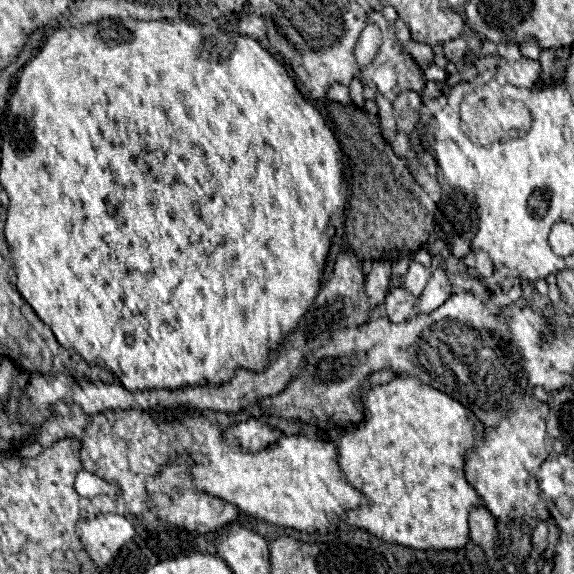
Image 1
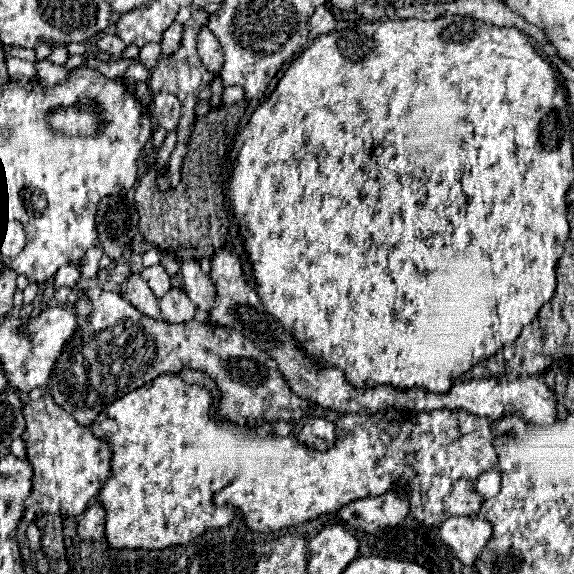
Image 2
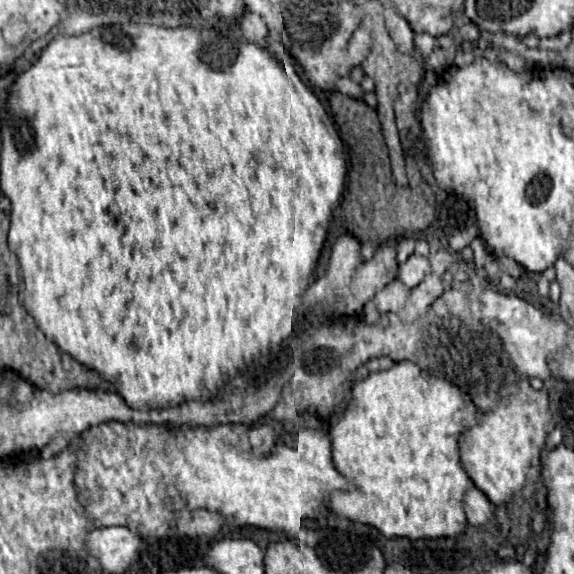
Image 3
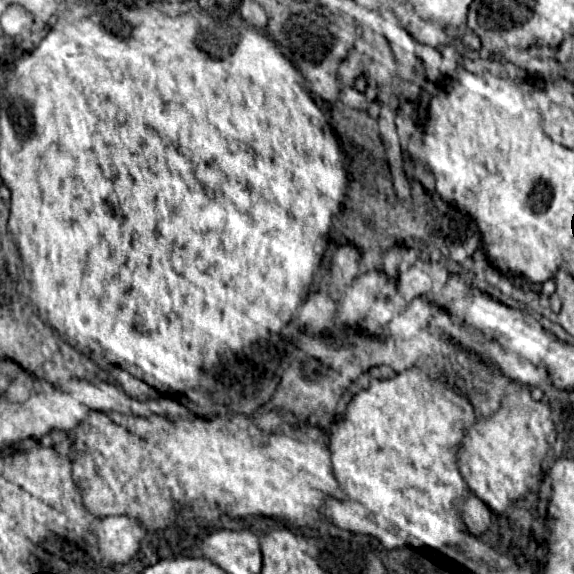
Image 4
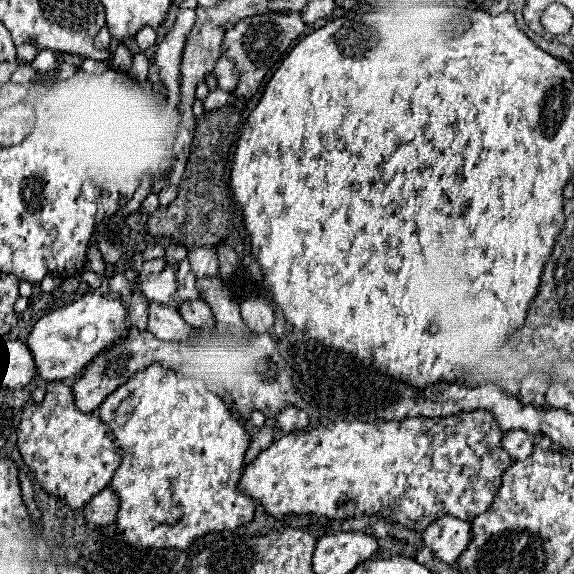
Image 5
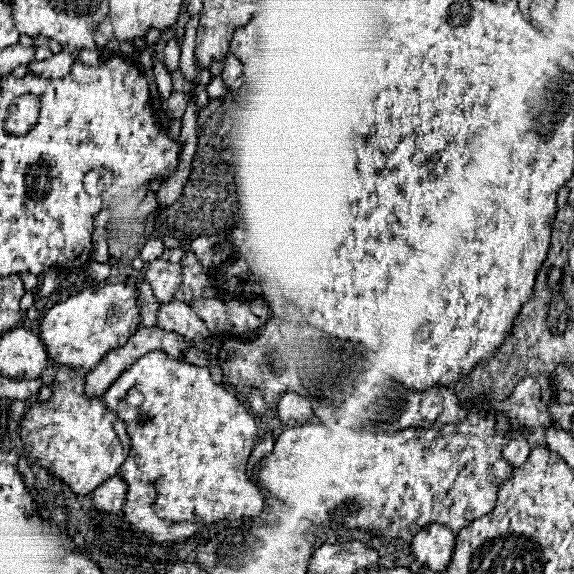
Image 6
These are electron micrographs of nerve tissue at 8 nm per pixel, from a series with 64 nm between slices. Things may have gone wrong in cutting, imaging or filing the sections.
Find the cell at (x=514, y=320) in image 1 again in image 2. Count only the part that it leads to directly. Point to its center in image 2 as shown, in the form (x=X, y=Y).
(x=29, y=350)

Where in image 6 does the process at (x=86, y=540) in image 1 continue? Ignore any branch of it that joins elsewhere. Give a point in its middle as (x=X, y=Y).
(x=432, y=547)

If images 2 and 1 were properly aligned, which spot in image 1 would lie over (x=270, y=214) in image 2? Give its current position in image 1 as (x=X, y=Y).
(x=303, y=214)

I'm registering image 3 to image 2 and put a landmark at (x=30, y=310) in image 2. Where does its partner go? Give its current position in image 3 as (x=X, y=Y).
(x=542, y=300)

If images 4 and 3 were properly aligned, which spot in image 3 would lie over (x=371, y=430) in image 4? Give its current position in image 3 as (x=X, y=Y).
(x=370, y=420)

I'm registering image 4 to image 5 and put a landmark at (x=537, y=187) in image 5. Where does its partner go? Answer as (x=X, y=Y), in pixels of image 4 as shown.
(x=36, y=187)

